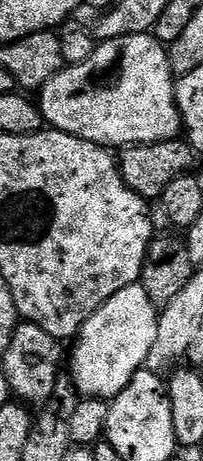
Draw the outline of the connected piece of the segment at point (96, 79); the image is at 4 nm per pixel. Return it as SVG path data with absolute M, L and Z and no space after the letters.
M138 32L116 40L104 40L96 47L93 58L80 64L64 66L38 93L37 103L44 121L54 131L73 134L82 140L122 150L137 144L156 144L174 140L184 131L183 116L177 106L177 77L171 68L168 49L154 35Z

